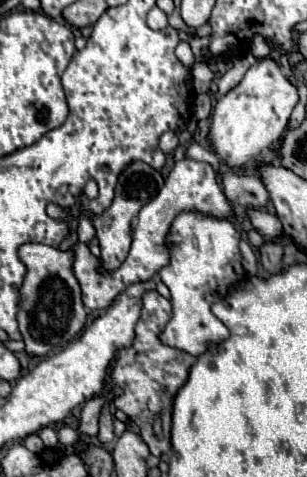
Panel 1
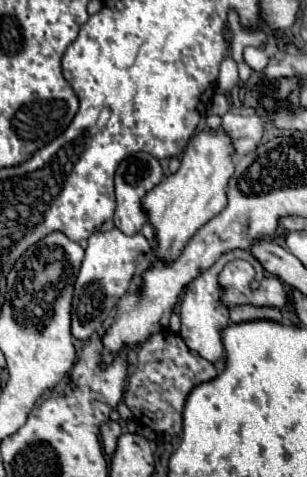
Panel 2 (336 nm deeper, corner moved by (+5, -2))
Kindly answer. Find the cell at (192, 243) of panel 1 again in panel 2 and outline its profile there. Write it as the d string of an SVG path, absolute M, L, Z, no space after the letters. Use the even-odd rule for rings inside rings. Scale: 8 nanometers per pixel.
M229 251L229 253L223 253L213 267L209 267L205 273L201 273L195 281L191 281L187 287L185 287L185 293L183 293L183 301L181 301L181 339L185 341L185 345L191 349L191 351L197 351L201 357L205 357L207 361L217 361L221 355L223 355L223 343L221 343L221 331L229 325L229 309L225 305L219 303L219 285L217 285L217 275L221 273L221 269L233 261L233 259L247 259L257 275L255 275L255 281L251 283L251 289L257 289L259 287L259 281L265 277L263 273L263 267L259 265L259 261L251 255L251 251Z

